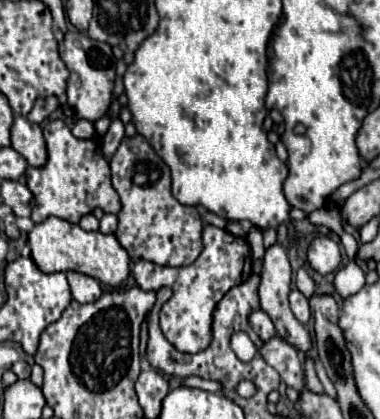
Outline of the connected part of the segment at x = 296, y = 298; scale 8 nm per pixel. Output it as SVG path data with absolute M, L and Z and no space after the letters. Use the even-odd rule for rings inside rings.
M292 290L290 292L290 308L294 312L294 316L306 324L310 320L310 306L308 306L308 298L304 298L304 294L300 294L300 290Z

